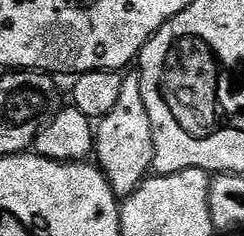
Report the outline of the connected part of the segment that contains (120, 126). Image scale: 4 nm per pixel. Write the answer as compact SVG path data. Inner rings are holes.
M130 74L130 77L127 75L123 79L116 106L112 106L110 113L97 121L94 152L97 167L102 169L114 195L119 198L132 195L142 181L151 175L154 166L152 126L148 122L148 110L144 110L144 98L140 94L137 75Z

